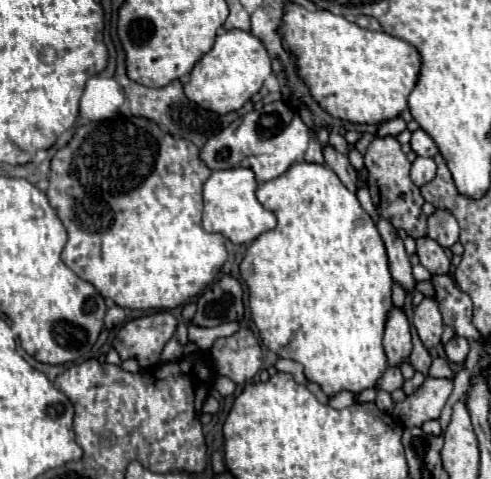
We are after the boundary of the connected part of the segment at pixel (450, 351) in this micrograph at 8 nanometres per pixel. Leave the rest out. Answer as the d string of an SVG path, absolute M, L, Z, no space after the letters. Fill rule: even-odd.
M451 337L449 343L445 345L445 353L447 353L447 359L453 361L453 363L463 363L467 353L469 353L469 341L465 337Z

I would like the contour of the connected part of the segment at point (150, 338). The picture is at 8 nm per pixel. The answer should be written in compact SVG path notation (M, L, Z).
M157 311L139 319L129 321L121 327L113 339L113 347L119 357L137 359L137 363L147 369L159 363L163 345L173 337L177 319L169 311Z

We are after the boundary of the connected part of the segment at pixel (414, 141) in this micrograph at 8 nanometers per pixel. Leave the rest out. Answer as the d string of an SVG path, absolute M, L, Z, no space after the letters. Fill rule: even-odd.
M417 129L413 133L413 137L411 137L411 149L419 157L435 157L437 155L437 145L433 143L433 139L423 129Z

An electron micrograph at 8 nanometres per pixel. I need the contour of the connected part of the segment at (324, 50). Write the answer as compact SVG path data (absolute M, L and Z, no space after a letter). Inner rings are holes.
M295 3L287 5L281 33L285 47L297 57L301 79L309 85L317 103L333 117L379 125L401 117L407 109L407 99L421 73L421 55L407 41L385 31L361 29L323 9L307 11Z

